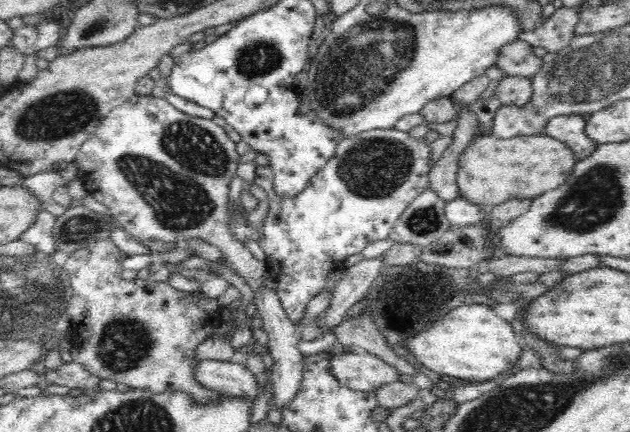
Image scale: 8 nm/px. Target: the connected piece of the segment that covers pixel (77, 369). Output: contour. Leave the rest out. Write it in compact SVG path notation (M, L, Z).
M62 362L55 371L46 371L40 364L40 369L44 372L46 384L59 384L68 388L80 388L83 390L96 390L100 384L100 377L88 372L77 362Z

